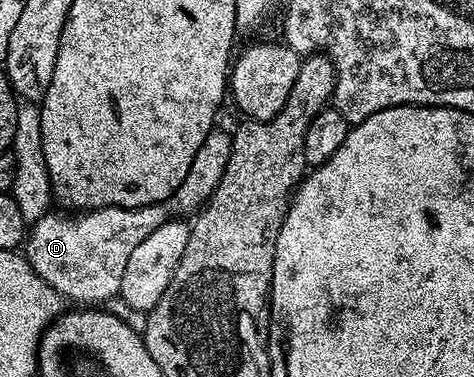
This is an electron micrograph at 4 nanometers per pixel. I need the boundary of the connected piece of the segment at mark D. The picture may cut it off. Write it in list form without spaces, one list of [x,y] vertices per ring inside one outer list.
[[[212,129],[206,140],[202,140],[202,148],[198,148],[194,164],[190,172],[186,172],[186,180],[182,180],[180,187],[164,202],[138,208],[103,206],[83,211],[79,217],[68,212],[42,215],[26,234],[26,257],[34,272],[65,300],[72,301],[73,298],[76,304],[106,304],[117,297],[130,252],[134,252],[154,228],[162,228],[162,224],[188,216],[184,214],[192,216],[203,210],[218,188],[218,180],[222,180],[222,172],[226,172],[226,164],[230,164],[232,148],[232,134],[220,129]]]

